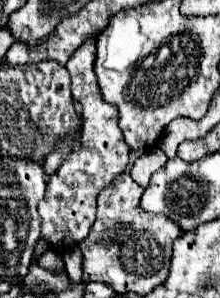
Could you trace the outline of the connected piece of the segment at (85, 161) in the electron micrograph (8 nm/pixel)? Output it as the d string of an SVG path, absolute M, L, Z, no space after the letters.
M96 37L84 41L74 57L66 63L72 75L72 97L82 107L82 143L66 157L60 169L48 179L46 195L38 205L42 217L42 237L58 253L74 249L90 231L96 219L96 197L110 181L120 175L128 165L130 147L126 145L122 131L118 127L118 109L102 101L98 79L94 77L94 57L96 57Z

